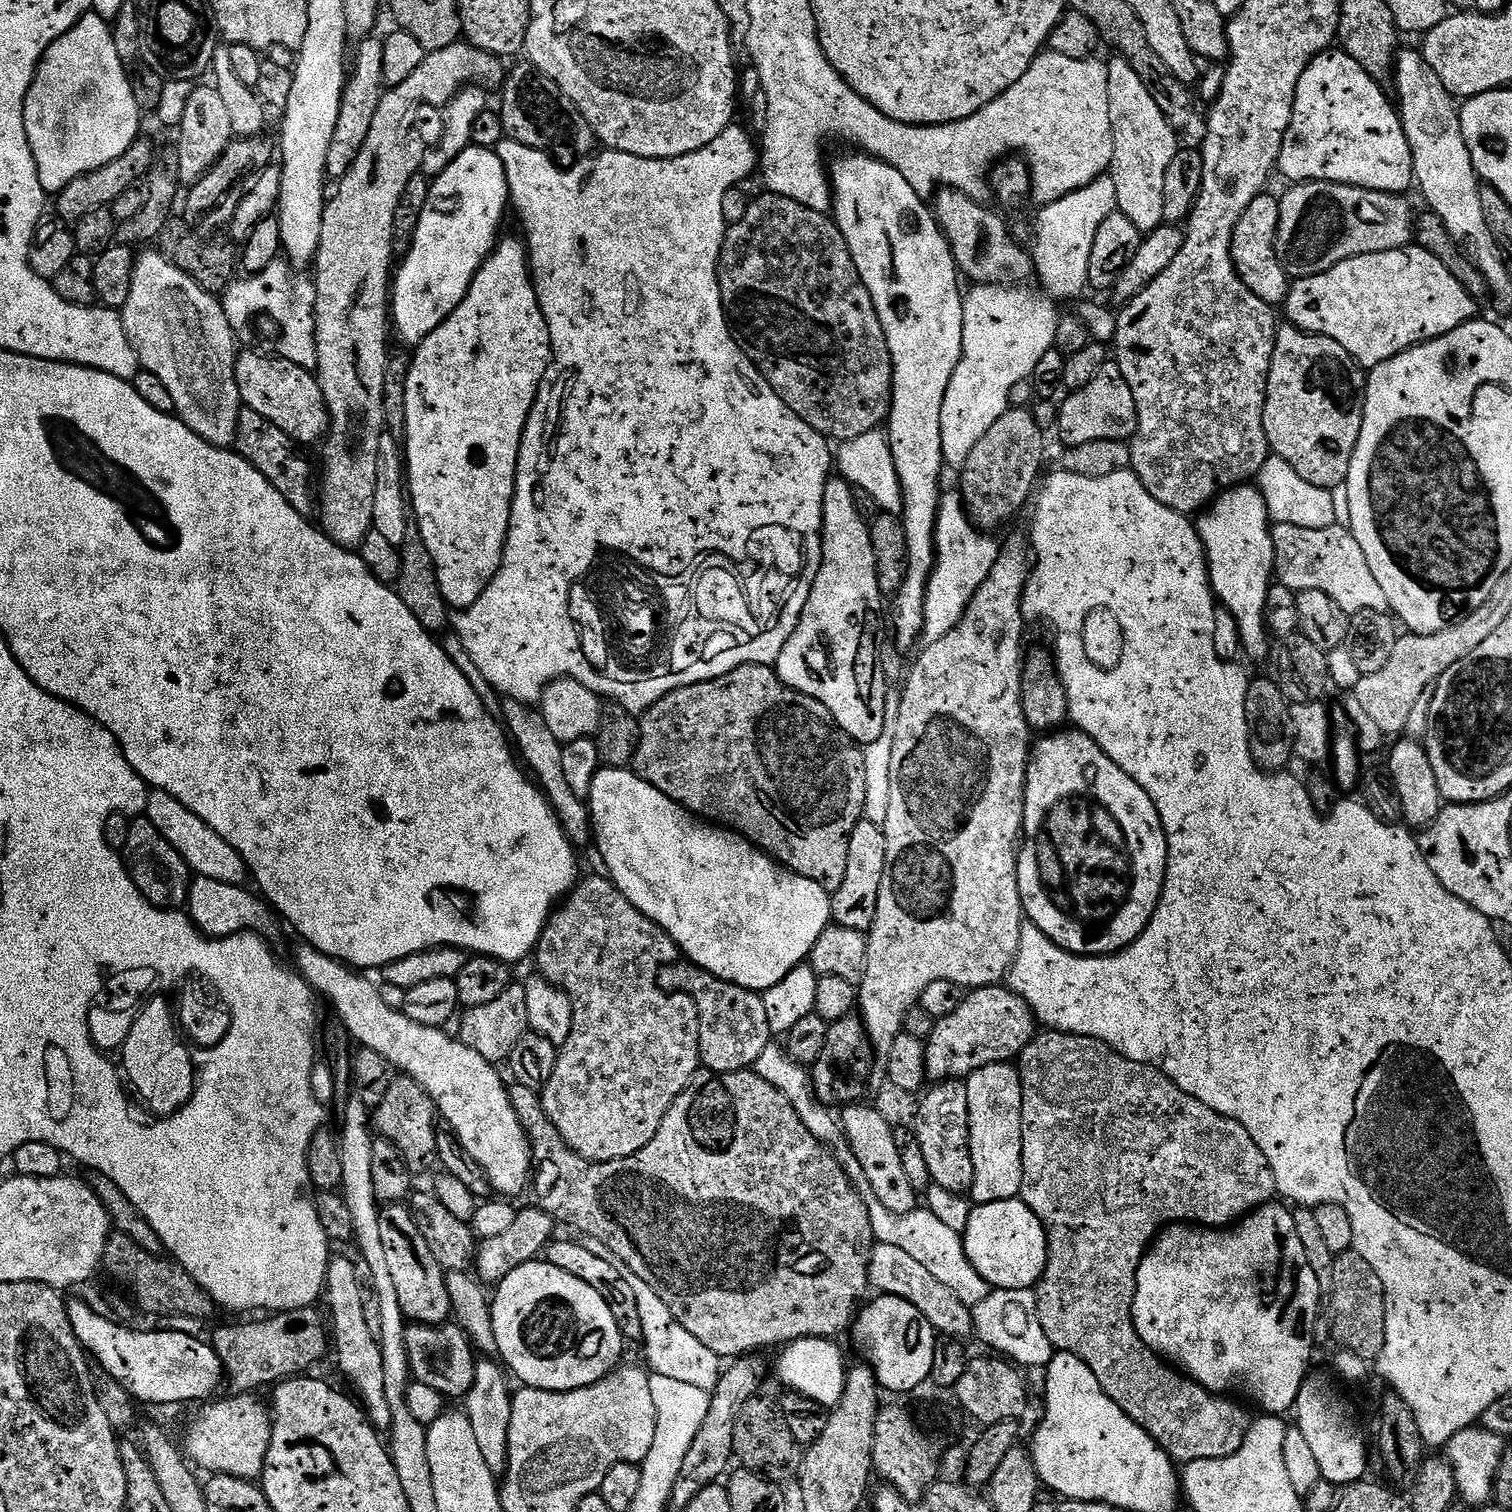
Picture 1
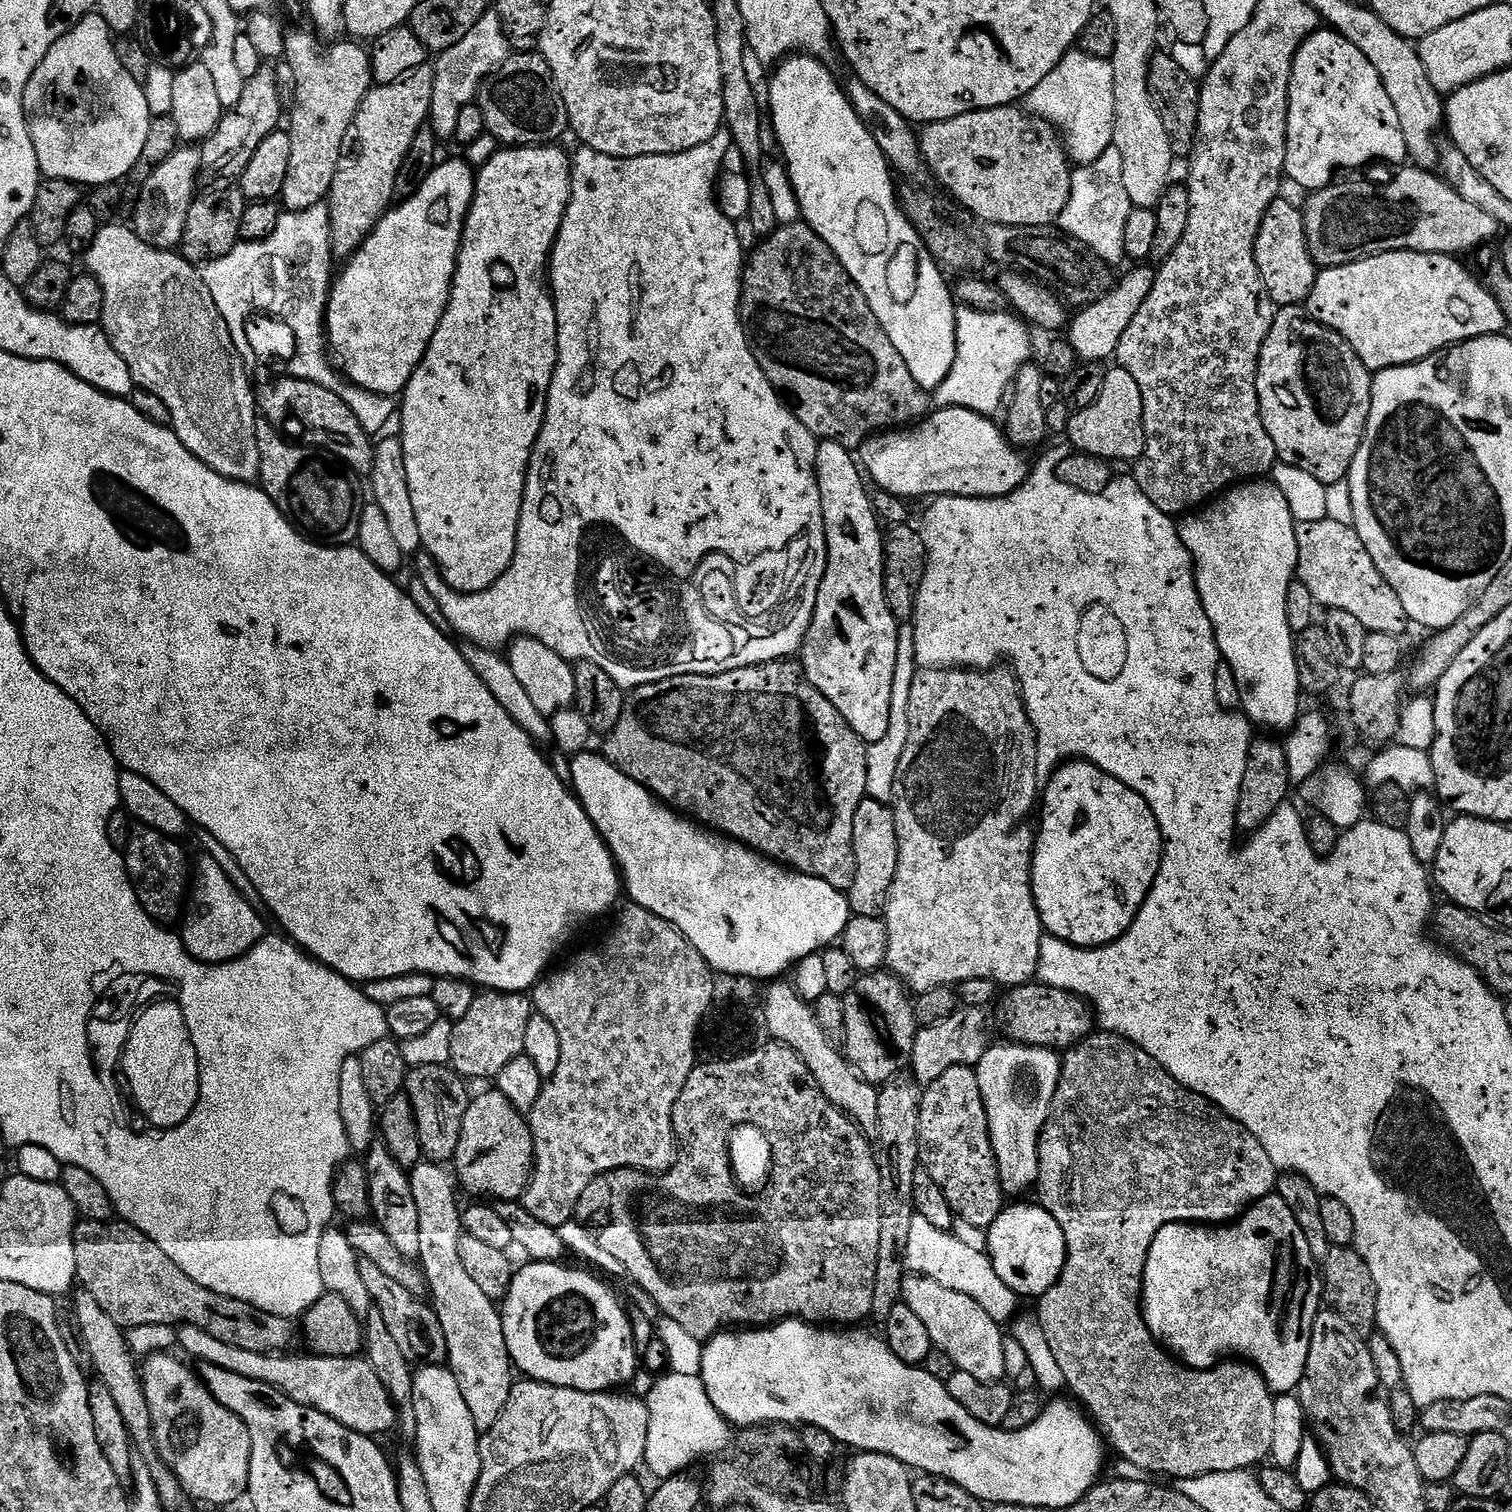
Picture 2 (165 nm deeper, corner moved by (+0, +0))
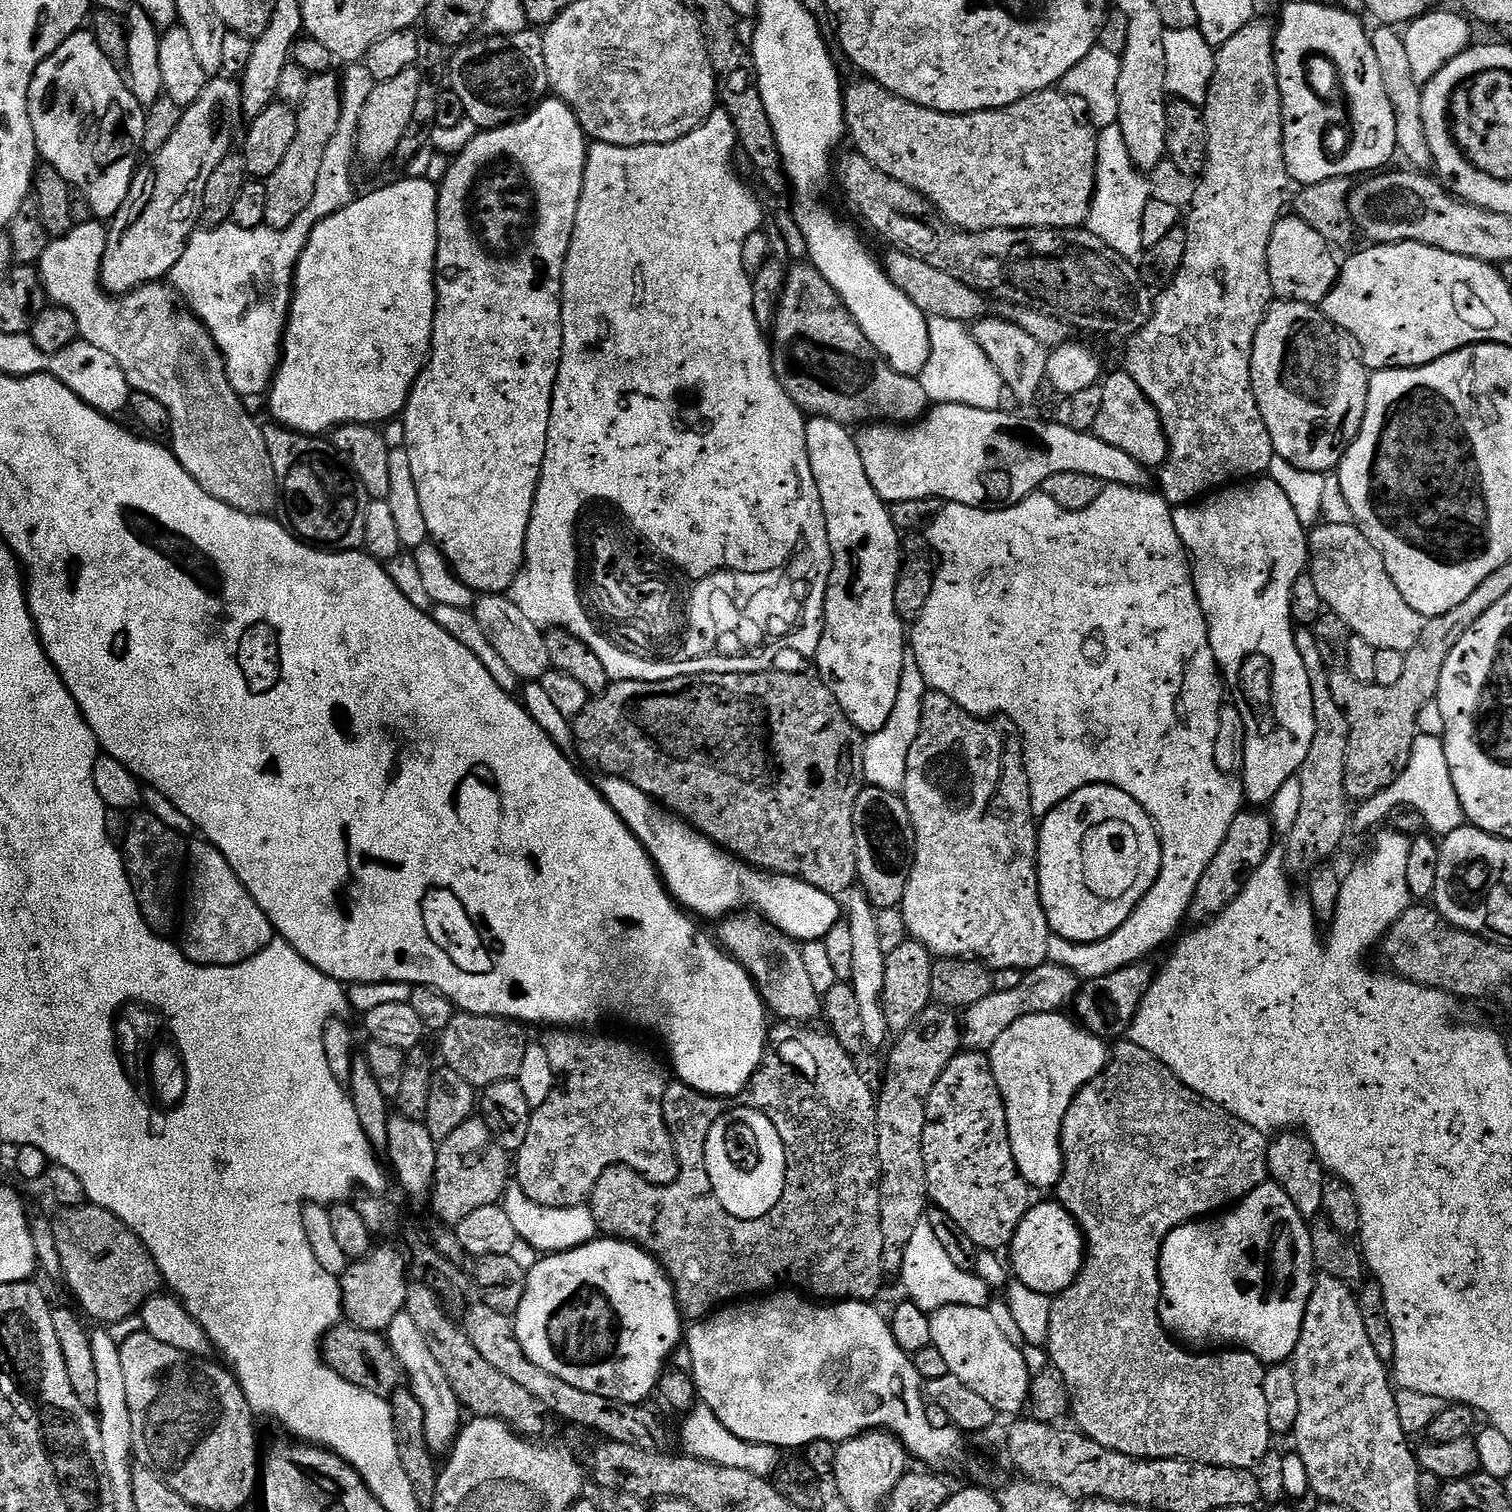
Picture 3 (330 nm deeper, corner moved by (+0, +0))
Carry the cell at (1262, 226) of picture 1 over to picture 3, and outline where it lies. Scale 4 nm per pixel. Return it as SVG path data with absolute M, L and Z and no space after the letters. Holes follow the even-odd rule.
M1295 214L1281 215L1280 221L1274 226L1274 234L1270 234L1268 247L1268 273L1273 297L1323 305L1340 276L1341 265L1338 260L1336 264L1336 256L1332 252L1335 252L1333 245L1302 217Z

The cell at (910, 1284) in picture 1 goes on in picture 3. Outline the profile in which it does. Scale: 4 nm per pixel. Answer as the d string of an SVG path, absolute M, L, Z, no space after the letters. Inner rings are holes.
M948 1305L931 1313L931 1318L932 1347L942 1353L942 1358L946 1361L951 1376L958 1378L958 1382L966 1382L966 1386L970 1386L970 1390L974 1390L974 1394L978 1394L978 1398L986 1398L986 1402L990 1402L990 1406L994 1406L994 1410L998 1414L1004 1415L1005 1412L1005 1417L1012 1418L1023 1413L1029 1403L1030 1377L1026 1366L1026 1358L1022 1348L1014 1346L1002 1334L989 1309L987 1307L975 1308L970 1305Z

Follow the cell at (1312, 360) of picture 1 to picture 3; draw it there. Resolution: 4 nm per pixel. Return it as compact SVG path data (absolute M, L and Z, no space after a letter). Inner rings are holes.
M1277 299L1269 304L1262 326L1258 326L1258 334L1254 338L1254 346L1252 347L1252 389L1254 390L1254 398L1256 399L1262 422L1266 422L1266 430L1270 430L1273 453L1281 456L1290 466L1294 466L1298 470L1323 474L1335 473L1344 460L1345 454L1348 453L1348 448L1352 444L1353 438L1360 433L1362 418L1366 414L1369 375L1369 369L1365 368L1363 359L1359 351L1354 347L1353 341L1345 333L1341 332L1336 325L1325 318L1323 311L1317 305L1282 299Z

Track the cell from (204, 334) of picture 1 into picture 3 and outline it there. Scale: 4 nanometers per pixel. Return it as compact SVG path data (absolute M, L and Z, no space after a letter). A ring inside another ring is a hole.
M93 218L85 225L72 227L64 236L57 236L48 245L38 262L38 271L49 301L55 307L65 308L74 314L78 322L80 339L90 346L98 346L110 354L122 366L126 382L132 392L150 394L170 410L172 431L170 447L182 462L186 474L206 490L218 502L234 506L251 516L268 516L281 499L280 487L274 474L274 462L270 462L270 450L266 450L264 429L248 413L245 401L230 386L228 371L216 339L209 334L207 326L192 315L191 311L180 313L176 309L177 297L167 283L145 284L126 296L114 296L104 291L100 284L100 267L108 245L108 228L99 219Z

